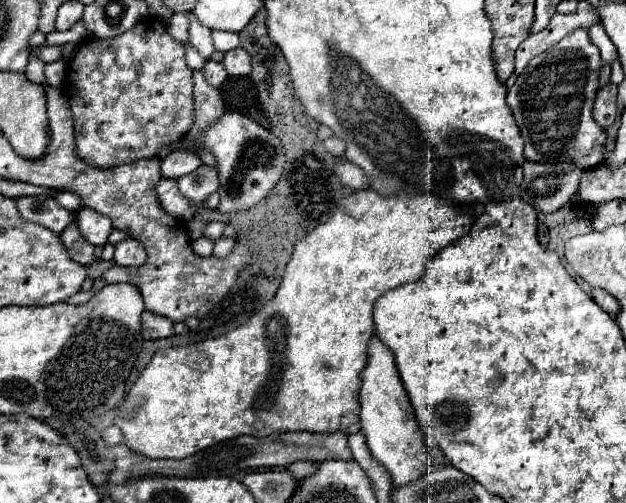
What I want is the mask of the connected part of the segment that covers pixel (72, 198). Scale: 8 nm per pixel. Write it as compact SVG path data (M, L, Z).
M55 192L53 198L57 200L59 206L63 206L63 208L67 208L67 210L81 210L81 208L83 208L79 196L75 196L75 194L71 194L71 192Z

